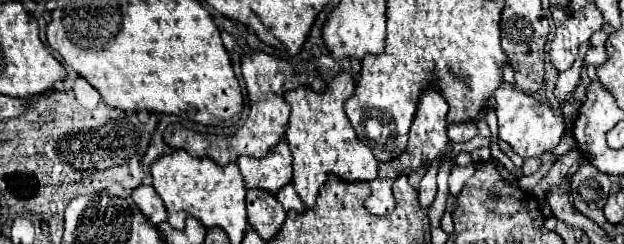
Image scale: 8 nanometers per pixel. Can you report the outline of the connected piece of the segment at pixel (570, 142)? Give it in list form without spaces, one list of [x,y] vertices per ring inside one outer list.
[[[565,133],[561,138],[560,144],[553,150],[554,162],[564,156],[564,154],[570,152],[570,150],[575,149],[575,144],[575,138]]]

